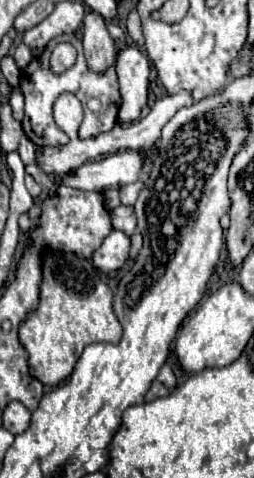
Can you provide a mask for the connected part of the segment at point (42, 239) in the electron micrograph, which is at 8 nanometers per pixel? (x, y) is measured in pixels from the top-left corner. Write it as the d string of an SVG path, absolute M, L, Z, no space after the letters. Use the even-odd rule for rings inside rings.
M59 186L59 194L47 198L43 204L43 214L31 234L31 244L51 244L51 248L67 248L77 256L91 258L111 230L113 226L109 220L109 212L103 204L103 194L79 192Z

